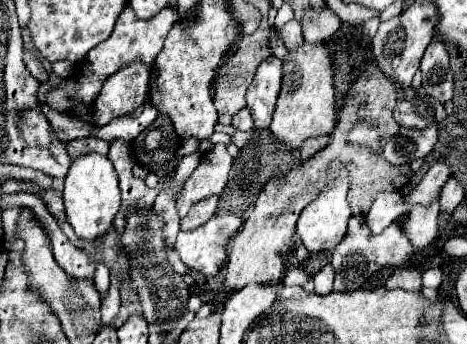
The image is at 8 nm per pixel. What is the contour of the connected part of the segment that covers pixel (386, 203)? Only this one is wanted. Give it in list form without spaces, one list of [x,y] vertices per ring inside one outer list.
[[[386,191],[380,193],[378,199],[372,203],[372,209],[366,215],[366,223],[372,233],[382,233],[390,223],[394,223],[404,213],[404,197],[398,191]]]

